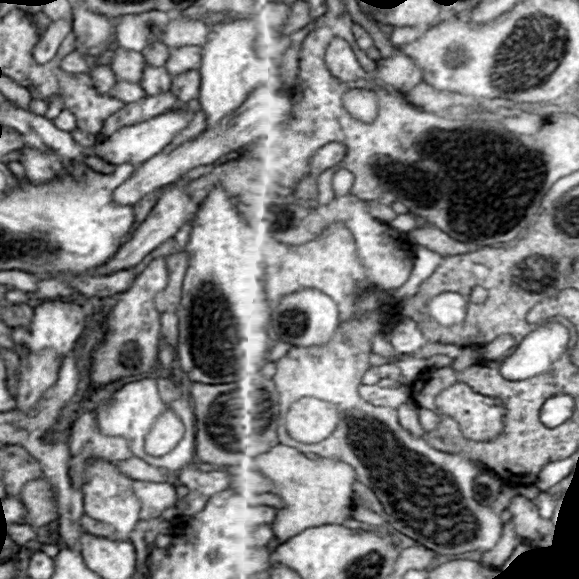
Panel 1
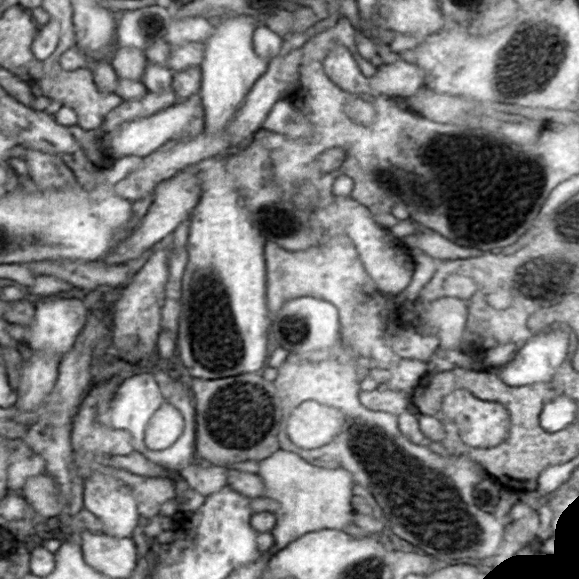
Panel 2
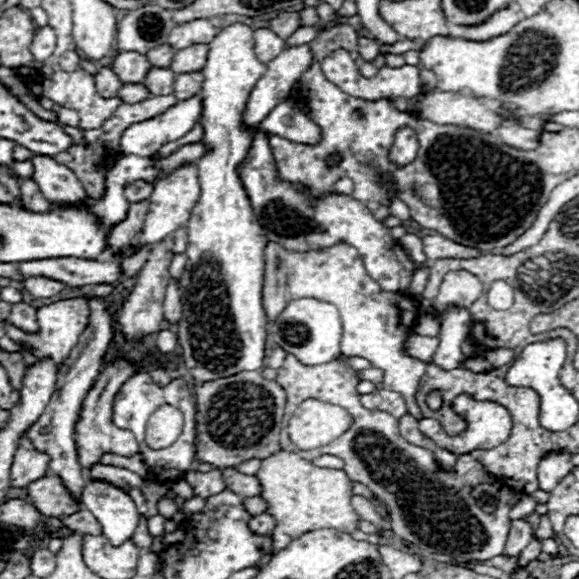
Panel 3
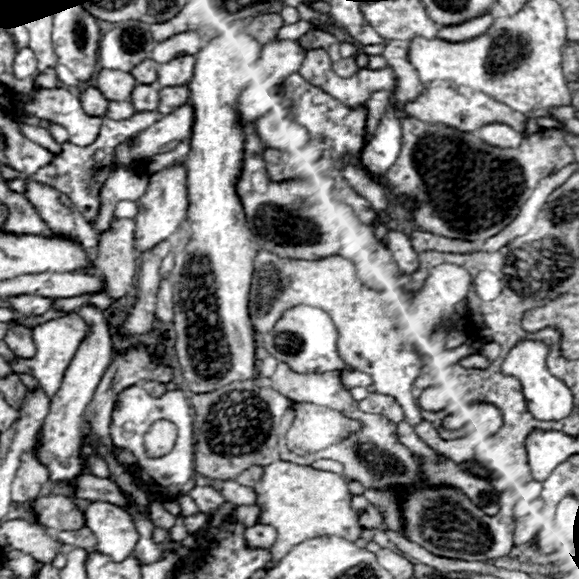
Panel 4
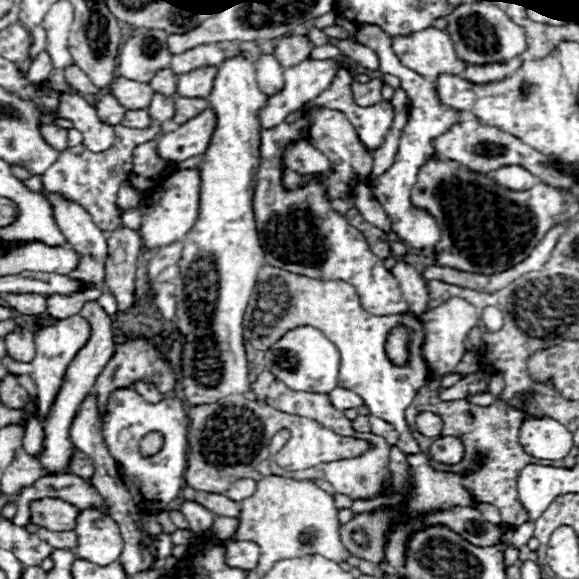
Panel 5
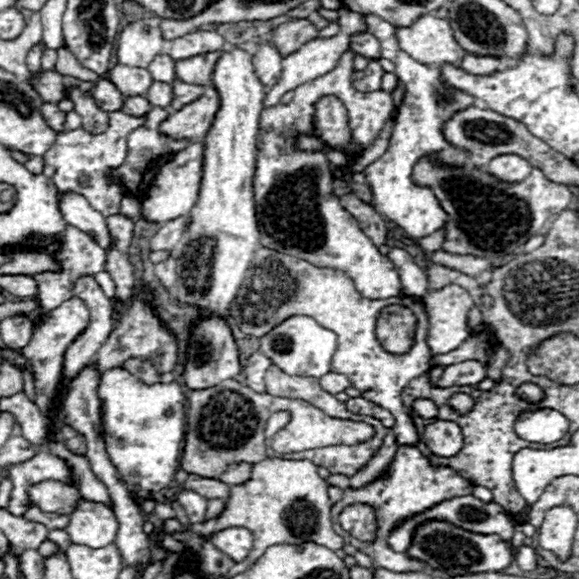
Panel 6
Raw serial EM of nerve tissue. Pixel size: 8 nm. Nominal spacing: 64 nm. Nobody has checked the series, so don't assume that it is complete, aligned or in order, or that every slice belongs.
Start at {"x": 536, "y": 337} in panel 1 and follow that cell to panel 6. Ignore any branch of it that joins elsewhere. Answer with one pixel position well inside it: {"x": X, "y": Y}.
{"x": 545, "y": 427}

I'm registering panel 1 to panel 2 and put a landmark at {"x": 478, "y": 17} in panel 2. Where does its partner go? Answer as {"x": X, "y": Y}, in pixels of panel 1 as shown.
{"x": 478, "y": 12}

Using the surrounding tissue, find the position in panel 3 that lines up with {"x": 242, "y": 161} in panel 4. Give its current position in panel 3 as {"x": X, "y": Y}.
{"x": 256, "y": 152}

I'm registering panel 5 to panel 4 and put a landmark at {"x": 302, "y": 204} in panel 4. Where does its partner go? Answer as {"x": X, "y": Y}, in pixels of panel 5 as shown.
{"x": 309, "y": 221}

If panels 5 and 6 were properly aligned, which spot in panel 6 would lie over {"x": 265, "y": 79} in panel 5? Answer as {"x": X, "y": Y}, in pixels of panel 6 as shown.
{"x": 262, "y": 62}

